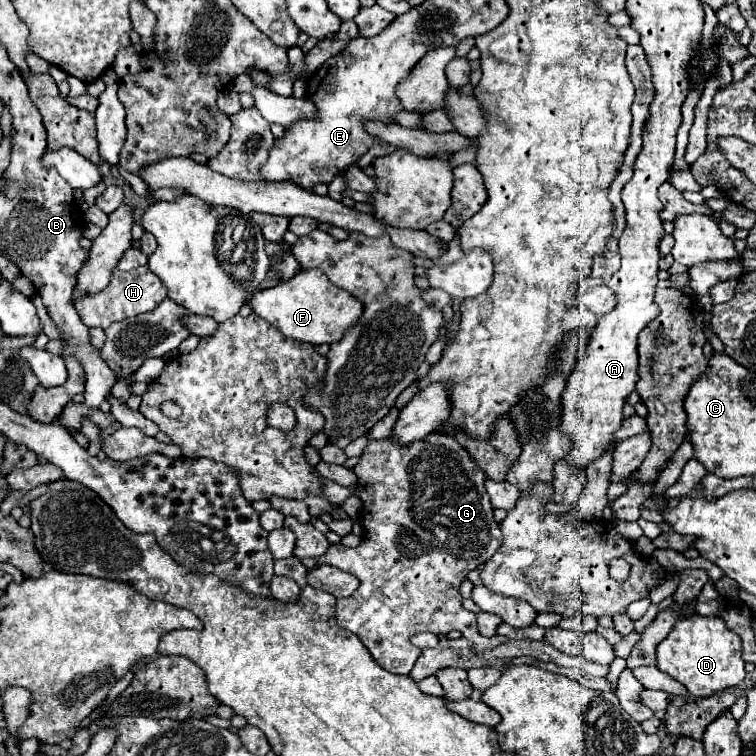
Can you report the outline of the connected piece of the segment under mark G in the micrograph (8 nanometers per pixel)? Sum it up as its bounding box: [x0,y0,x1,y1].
[301,431,509,675]

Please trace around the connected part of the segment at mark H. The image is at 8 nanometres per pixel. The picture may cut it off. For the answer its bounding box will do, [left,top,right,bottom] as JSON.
[75,267,167,329]

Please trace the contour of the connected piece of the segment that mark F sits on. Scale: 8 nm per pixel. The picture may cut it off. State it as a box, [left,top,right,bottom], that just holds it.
[251,269,363,345]

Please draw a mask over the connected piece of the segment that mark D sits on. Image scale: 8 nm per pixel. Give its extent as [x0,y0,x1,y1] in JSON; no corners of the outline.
[657,615,745,697]

